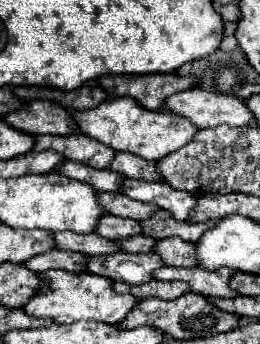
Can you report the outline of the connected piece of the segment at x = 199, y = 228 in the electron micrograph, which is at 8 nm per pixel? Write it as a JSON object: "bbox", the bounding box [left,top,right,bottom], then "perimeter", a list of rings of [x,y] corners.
{"bbox":[141,211,211,241],"perimeter":[[[157,211],[151,219],[141,221],[143,233],[151,235],[155,239],[167,239],[167,237],[181,237],[185,241],[199,241],[199,237],[211,227],[211,223],[189,223],[189,221],[177,221],[167,211]]]}

